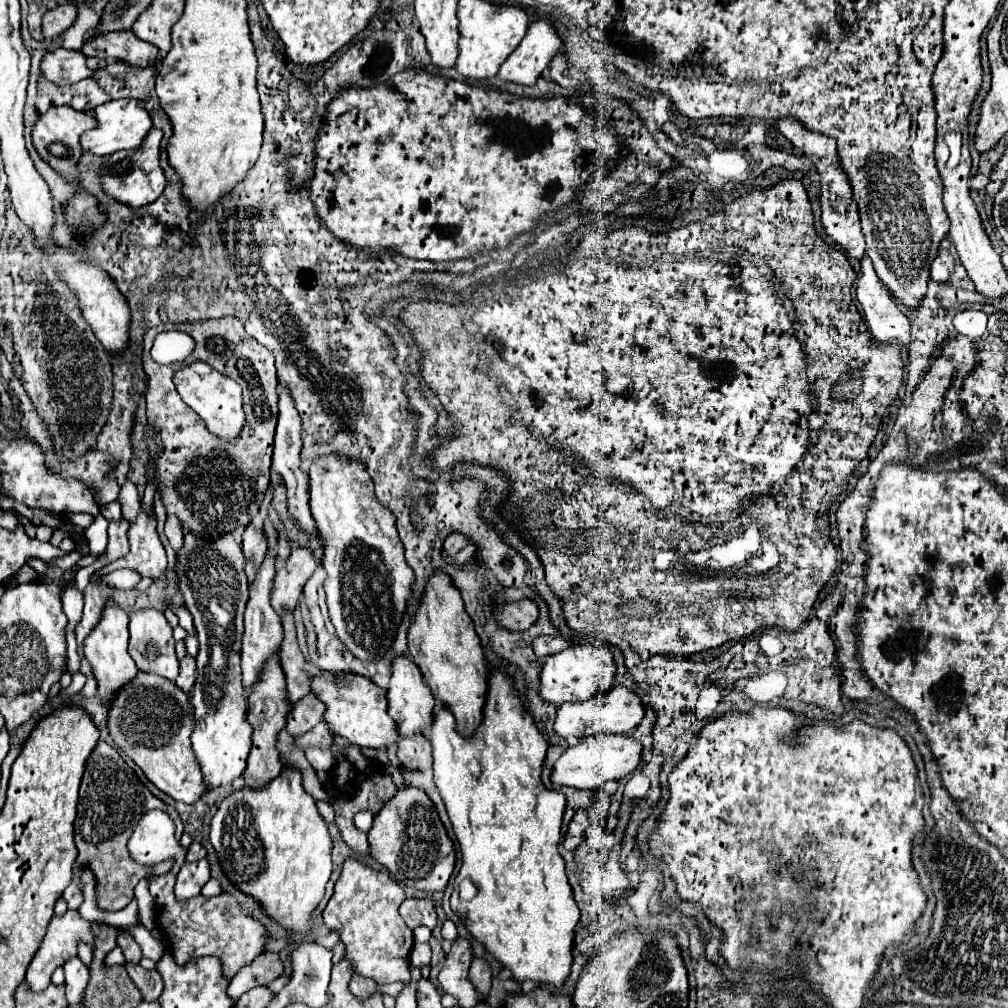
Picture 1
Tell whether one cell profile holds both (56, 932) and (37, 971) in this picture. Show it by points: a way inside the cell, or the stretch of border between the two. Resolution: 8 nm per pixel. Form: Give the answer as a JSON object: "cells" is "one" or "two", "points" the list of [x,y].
{"cells":"one","points":[[47,952]]}

